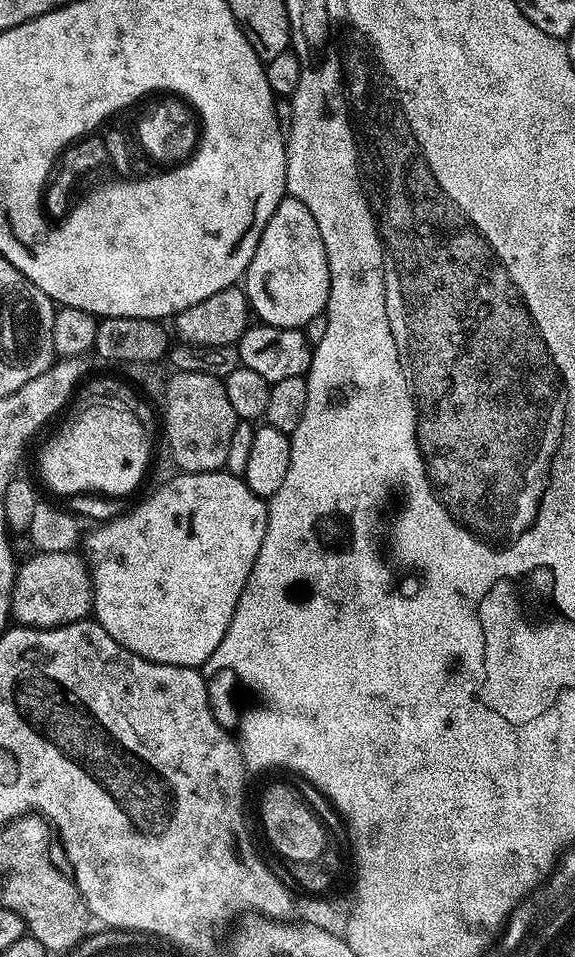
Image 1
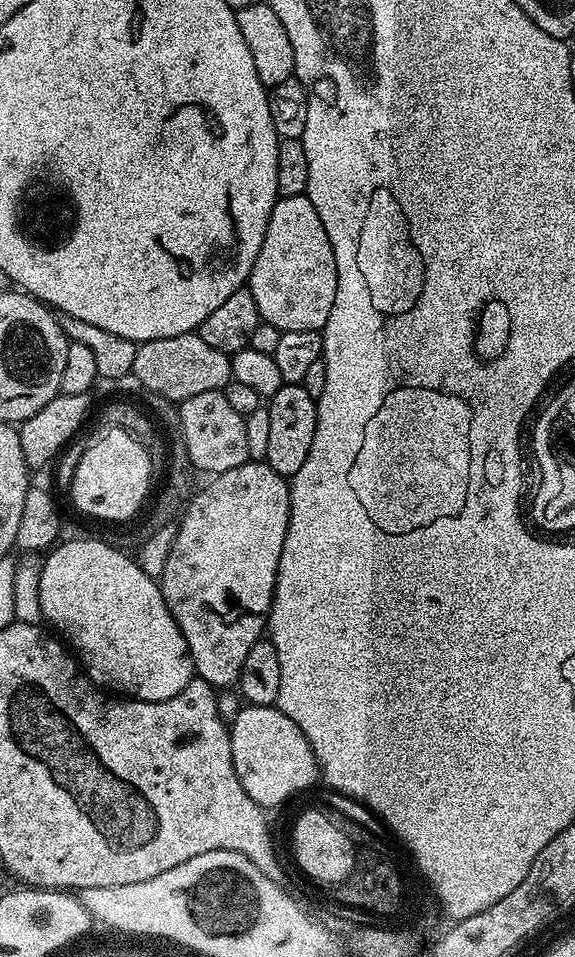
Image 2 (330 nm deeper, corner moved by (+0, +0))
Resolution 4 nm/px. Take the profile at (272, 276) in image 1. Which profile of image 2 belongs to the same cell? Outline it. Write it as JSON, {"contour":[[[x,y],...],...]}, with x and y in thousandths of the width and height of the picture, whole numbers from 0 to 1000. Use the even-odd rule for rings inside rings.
{"contour":[[[534,203],[485,206],[428,298],[449,320],[454,335],[480,341],[489,348],[504,345],[557,347],[567,341],[567,332],[574,332],[586,299],[581,261],[574,249],[567,249],[560,228],[553,228],[553,219],[546,219],[546,211],[539,211]]]}

